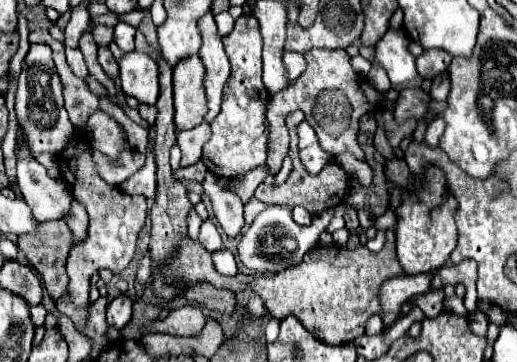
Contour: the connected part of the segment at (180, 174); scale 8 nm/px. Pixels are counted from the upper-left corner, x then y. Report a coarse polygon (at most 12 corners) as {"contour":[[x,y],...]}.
{"contour":[[202,160],[173,173],[175,179],[202,183],[207,169]]}

